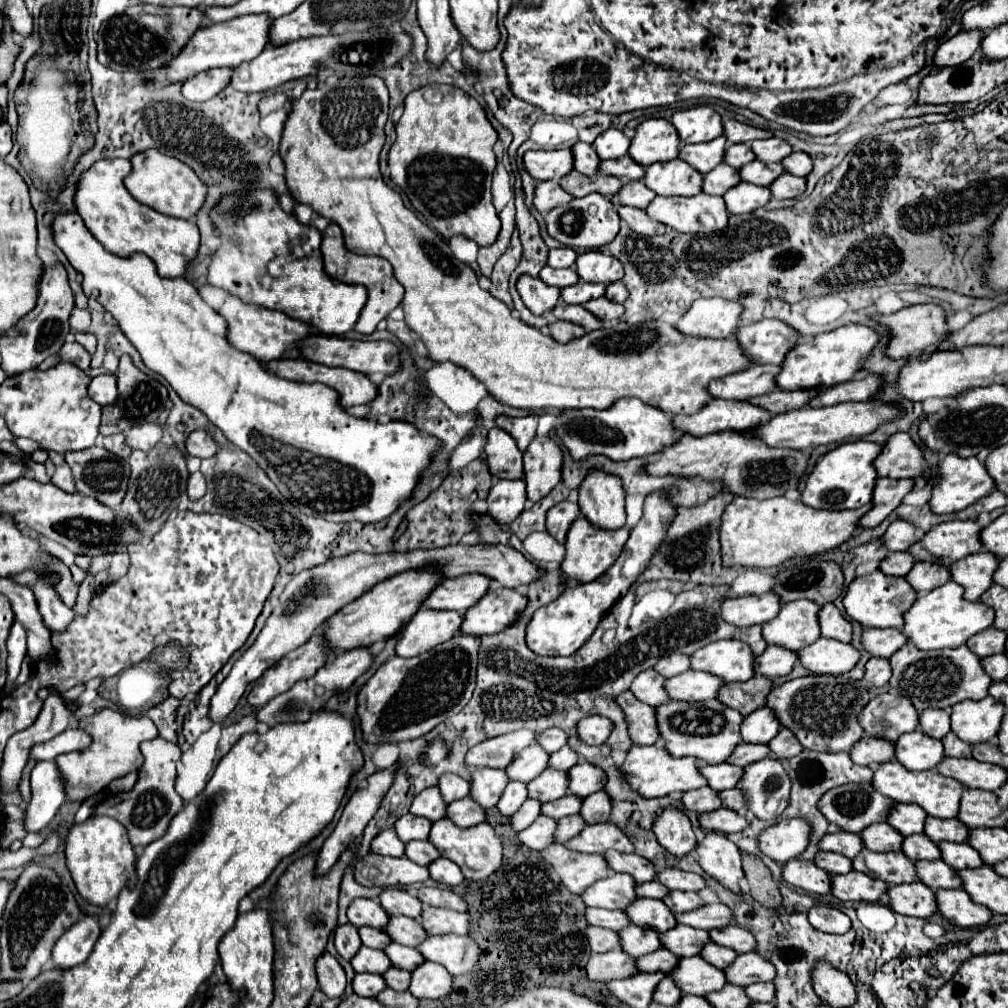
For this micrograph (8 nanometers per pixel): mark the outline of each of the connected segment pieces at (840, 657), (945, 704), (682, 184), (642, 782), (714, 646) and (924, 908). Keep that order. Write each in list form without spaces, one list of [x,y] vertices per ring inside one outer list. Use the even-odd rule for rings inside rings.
[[[820,637],[810,647],[798,651],[798,661],[814,675],[842,675],[850,671],[860,659],[860,653],[836,639]]]
[[[906,643],[888,661],[892,667],[892,677],[888,681],[890,689],[898,695],[906,695],[918,713],[928,707],[950,709],[964,699],[982,699],[988,695],[988,687],[992,683],[980,665],[980,659],[966,645],[956,649],[920,651],[912,643]]]
[[[682,159],[652,163],[650,167],[646,167],[644,183],[656,195],[692,197],[702,193],[702,175]]]
[[[650,745],[650,747],[630,747],[630,751],[626,753],[624,763],[618,767],[620,775],[624,773],[624,781],[630,785],[632,791],[636,791],[638,795],[646,797],[646,799],[654,799],[654,797],[664,797],[668,793],[674,791],[690,791],[690,789],[698,789],[706,785],[706,779],[698,773],[696,767],[696,759],[690,757],[670,757],[668,751],[664,751],[662,745]]]
[[[738,639],[714,641],[692,653],[690,669],[718,675],[728,683],[746,681],[754,677],[754,655],[750,647]]]
[[[920,881],[888,887],[886,893],[888,893],[888,907],[894,913],[920,919],[928,919],[930,915],[936,913],[934,893]]]

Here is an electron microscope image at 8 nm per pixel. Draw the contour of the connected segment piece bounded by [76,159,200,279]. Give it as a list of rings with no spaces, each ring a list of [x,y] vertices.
[[[102,159],[84,171],[76,191],[78,215],[92,235],[114,255],[130,257],[134,253],[144,253],[156,263],[160,277],[182,277],[198,253],[198,227],[194,221],[168,217],[138,203],[124,187],[124,177],[130,175],[130,171],[128,159]]]

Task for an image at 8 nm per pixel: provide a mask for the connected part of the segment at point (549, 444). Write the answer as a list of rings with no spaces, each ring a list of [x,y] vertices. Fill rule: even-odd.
[[[536,435],[524,453],[528,501],[536,503],[562,479],[562,449],[548,435]]]

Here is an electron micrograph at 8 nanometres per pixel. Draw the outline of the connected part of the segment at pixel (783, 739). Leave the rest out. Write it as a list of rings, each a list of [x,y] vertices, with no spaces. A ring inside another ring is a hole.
[[[786,727],[778,731],[778,735],[768,743],[768,747],[776,755],[776,759],[790,759],[802,751],[802,745],[798,743],[798,739]]]

